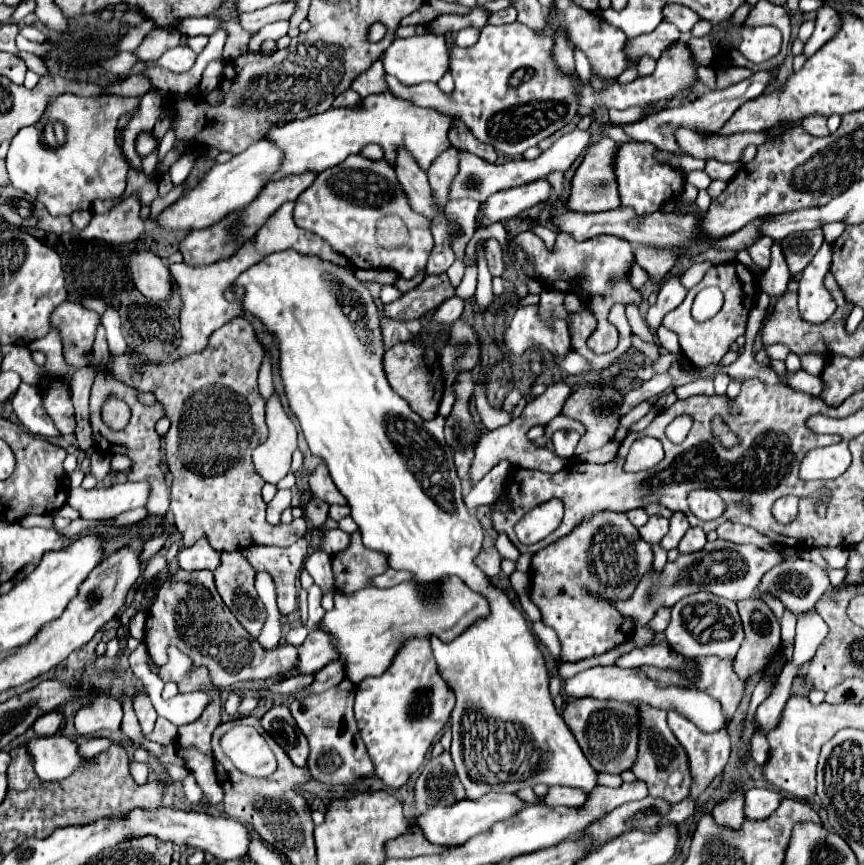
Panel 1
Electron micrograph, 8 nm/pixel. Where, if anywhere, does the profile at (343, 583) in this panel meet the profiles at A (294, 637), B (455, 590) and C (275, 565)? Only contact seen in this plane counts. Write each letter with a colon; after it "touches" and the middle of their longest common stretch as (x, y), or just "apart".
A: apart
B: touches (352, 592)
C: apart

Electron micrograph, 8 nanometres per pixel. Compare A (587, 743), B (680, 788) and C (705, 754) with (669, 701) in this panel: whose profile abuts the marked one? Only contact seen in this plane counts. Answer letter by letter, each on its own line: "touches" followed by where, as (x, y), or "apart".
A: touches (604, 699)
B: touches (651, 706)
C: touches (695, 723)

